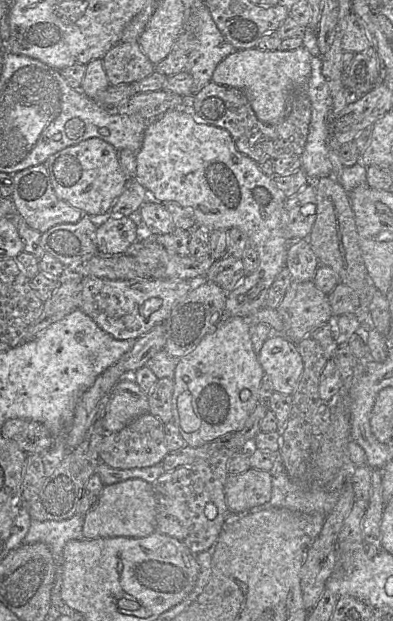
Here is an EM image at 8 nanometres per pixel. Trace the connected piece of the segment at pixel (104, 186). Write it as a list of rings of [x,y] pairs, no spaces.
[[[89,138],[77,145],[66,147],[51,155],[43,164],[46,167],[56,196],[71,206],[80,209],[86,215],[108,213],[114,201],[122,193],[127,181],[119,163],[119,153],[113,146],[100,138]]]

